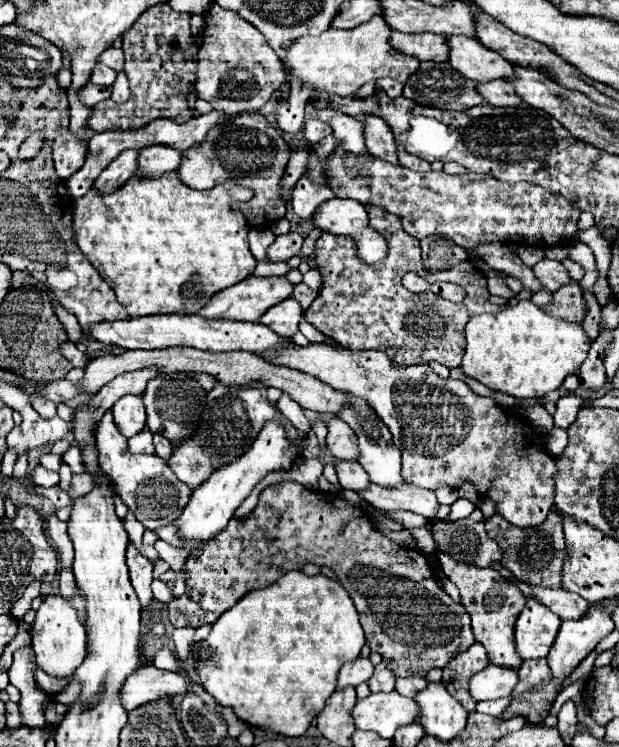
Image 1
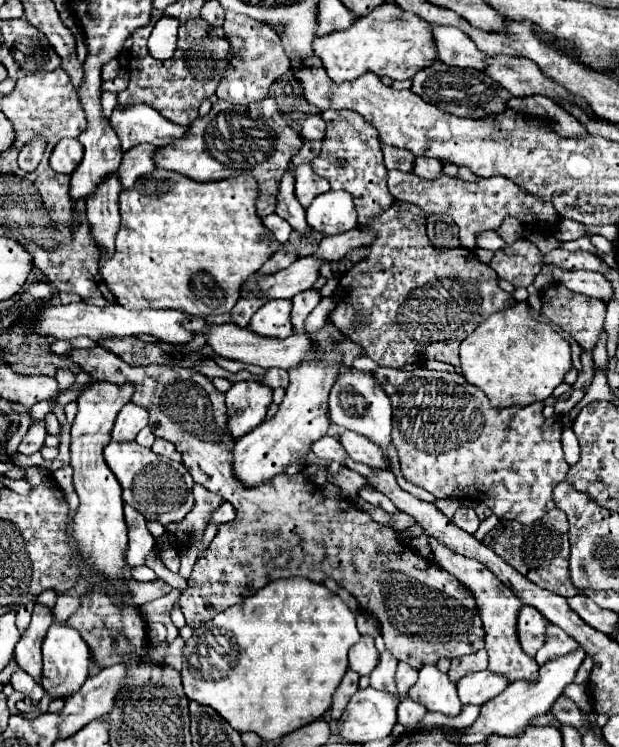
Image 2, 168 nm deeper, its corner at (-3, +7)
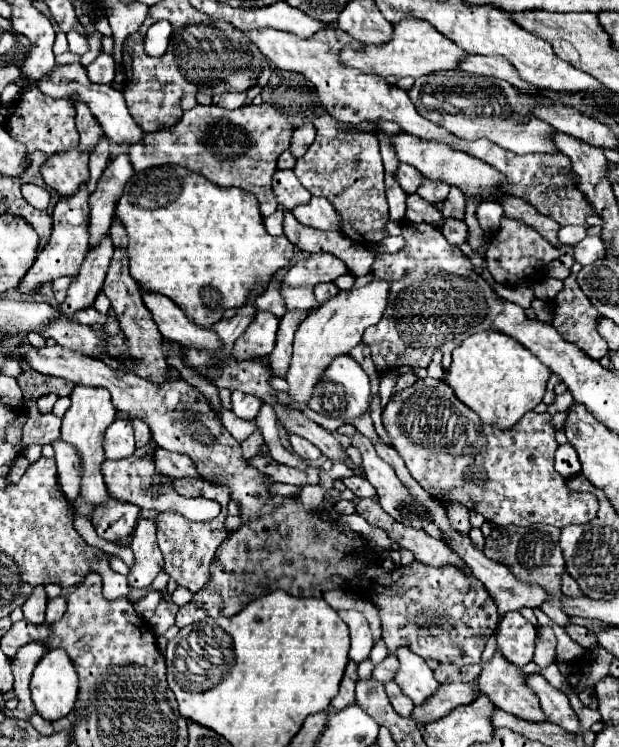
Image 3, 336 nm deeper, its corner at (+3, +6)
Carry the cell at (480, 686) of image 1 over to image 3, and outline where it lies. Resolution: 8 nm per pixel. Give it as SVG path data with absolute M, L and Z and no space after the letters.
M464 682L442 684L430 698L426 698L420 706L414 708L412 720L416 720L420 726L426 726L430 722L440 720L454 708L470 704L474 698L476 694L470 684L464 684Z

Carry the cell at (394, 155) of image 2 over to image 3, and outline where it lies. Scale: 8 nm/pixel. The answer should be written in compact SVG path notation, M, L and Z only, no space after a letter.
M400 164L396 178L406 194L416 194L416 190L422 186L422 180L424 180L422 174L418 174L418 170L414 170L414 166L406 166L406 164Z

